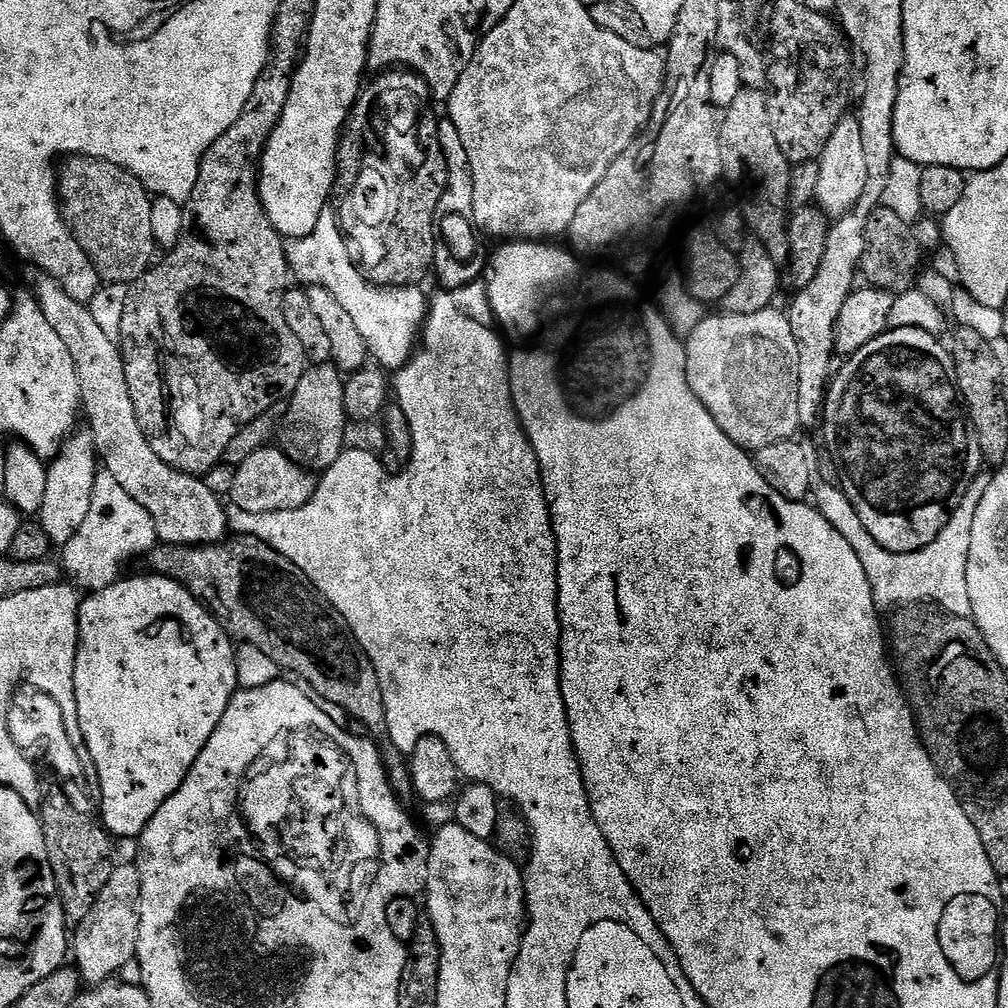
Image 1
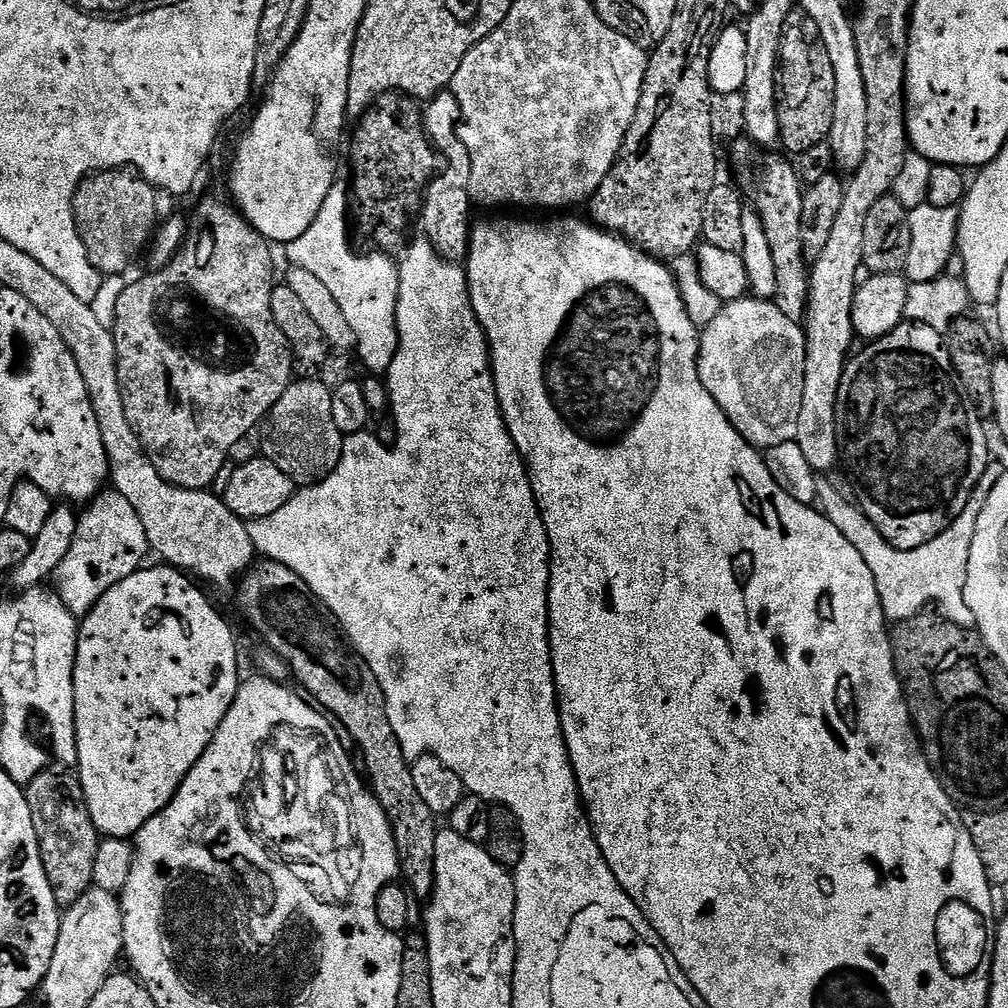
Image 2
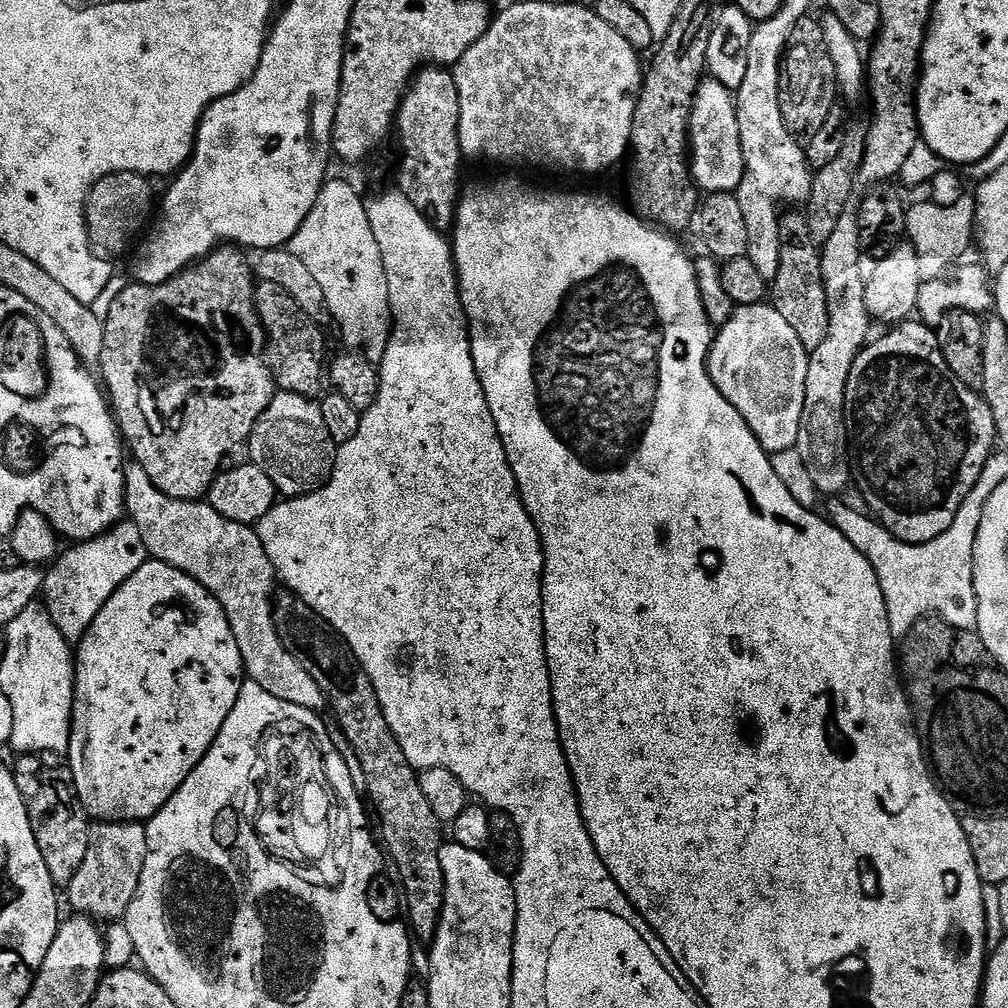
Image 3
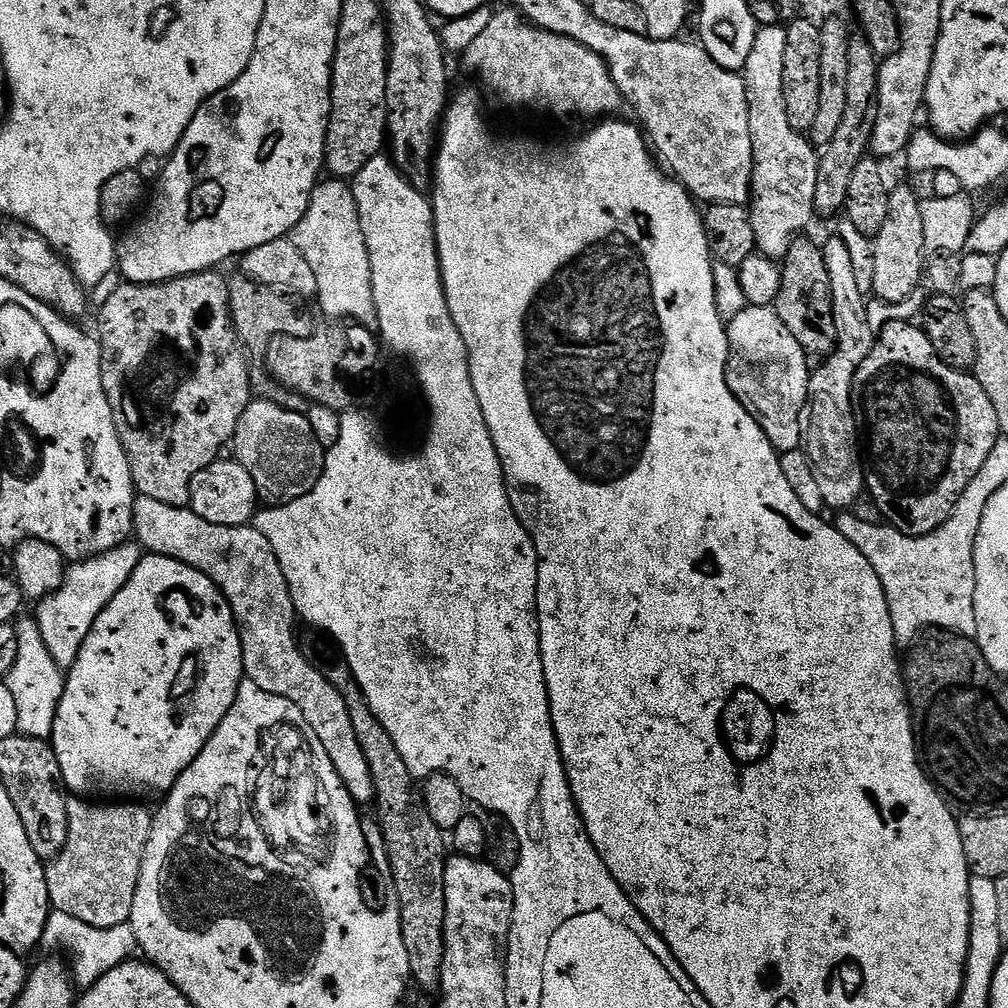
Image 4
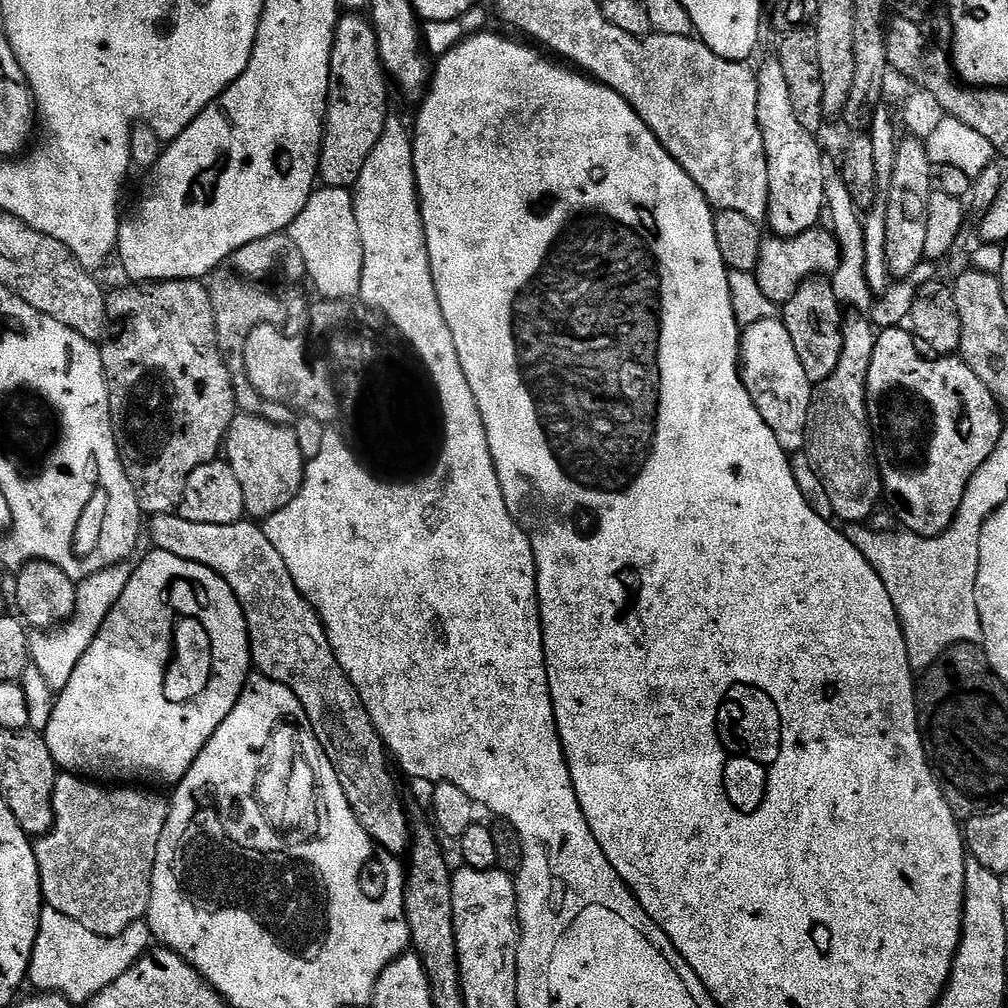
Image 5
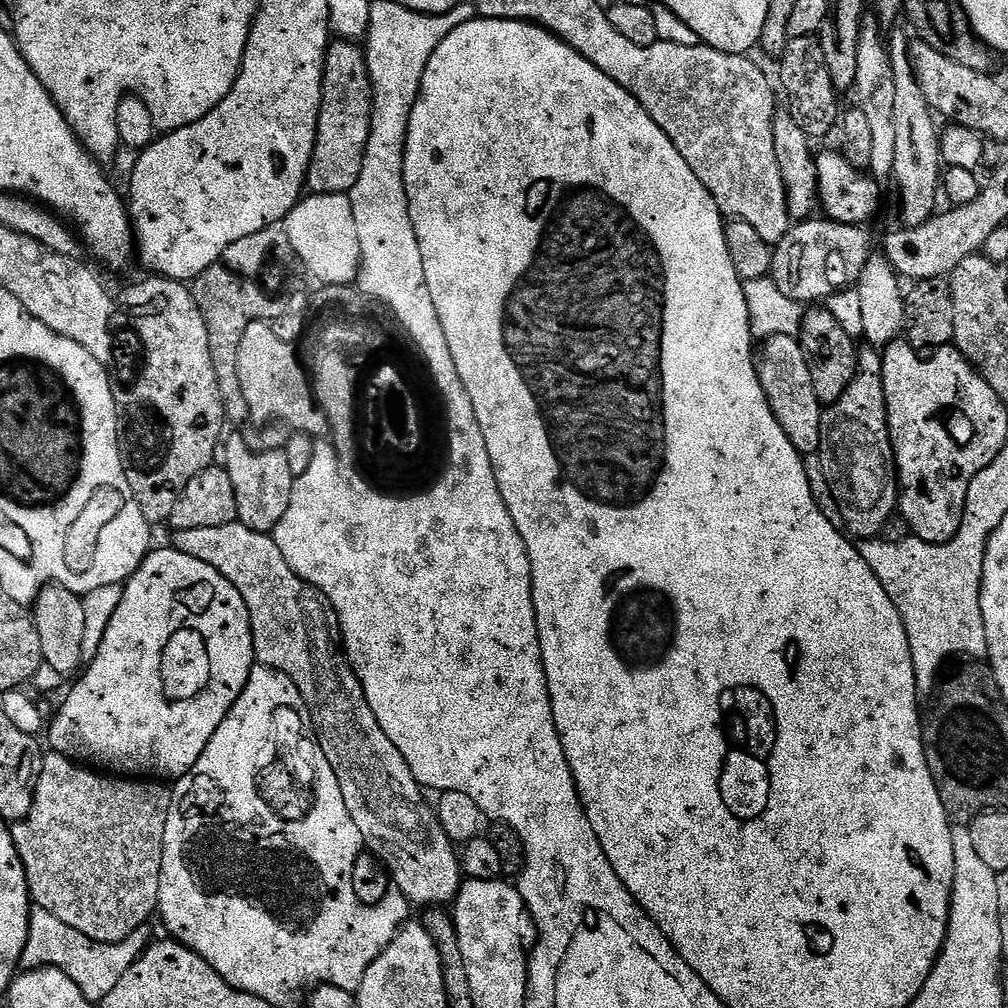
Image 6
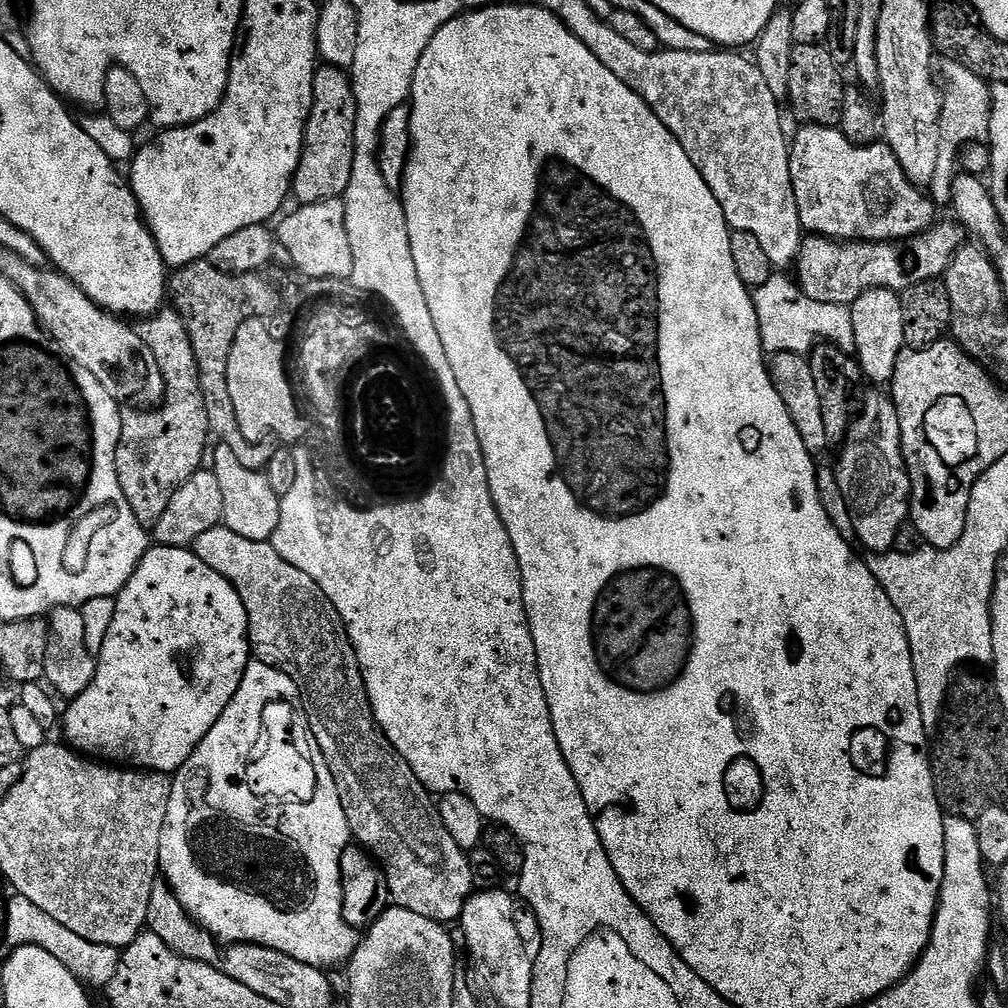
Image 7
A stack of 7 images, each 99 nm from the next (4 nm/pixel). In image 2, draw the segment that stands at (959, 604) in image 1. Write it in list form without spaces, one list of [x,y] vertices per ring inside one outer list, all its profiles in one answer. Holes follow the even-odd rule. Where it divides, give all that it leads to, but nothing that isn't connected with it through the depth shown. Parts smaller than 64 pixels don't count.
[[[989,462],[978,486],[974,486],[974,490],[970,494],[970,502],[966,502],[966,510],[962,510],[962,514],[958,514],[958,518],[954,518],[954,522],[945,532],[925,539],[923,542],[917,543],[920,544],[917,548],[908,548],[905,552],[900,548],[895,548],[892,545],[895,543],[890,542],[889,537],[883,536],[874,526],[874,522],[870,522],[870,518],[858,506],[845,503],[845,500],[841,499],[841,495],[830,486],[830,482],[826,478],[817,479],[816,499],[819,511],[823,512],[824,517],[830,522],[834,522],[834,526],[838,526],[838,530],[846,537],[846,542],[850,542],[850,546],[854,546],[854,550],[858,550],[858,554],[862,554],[866,566],[870,566],[870,574],[874,574],[874,586],[878,586],[878,598],[885,620],[889,622],[909,620],[912,616],[919,616],[932,605],[930,603],[934,603],[941,604],[943,615],[958,626],[966,629],[975,627],[976,618],[970,610],[968,600],[964,597],[968,563],[970,562],[970,542],[974,542],[974,526],[978,526],[978,514],[982,514],[982,506],[986,506],[986,498],[990,498],[990,490],[994,490],[994,486],[998,486],[998,478],[1002,478],[1005,470],[1005,465]]]

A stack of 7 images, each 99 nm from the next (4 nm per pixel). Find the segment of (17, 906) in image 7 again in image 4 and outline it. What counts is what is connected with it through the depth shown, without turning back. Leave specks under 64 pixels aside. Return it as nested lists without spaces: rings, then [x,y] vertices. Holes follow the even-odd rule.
[[[55,910],[48,913],[42,944],[43,947],[48,947],[52,951],[49,953],[52,954],[59,953],[56,952],[59,948],[69,948],[76,955],[76,961],[71,961],[70,972],[75,983],[84,990],[91,988],[94,982],[98,982],[98,978],[102,978],[102,974],[110,974],[110,970],[114,970],[114,966],[133,959],[138,948],[131,923],[99,928],[90,926],[78,918],[70,918],[70,914],[62,914]]]

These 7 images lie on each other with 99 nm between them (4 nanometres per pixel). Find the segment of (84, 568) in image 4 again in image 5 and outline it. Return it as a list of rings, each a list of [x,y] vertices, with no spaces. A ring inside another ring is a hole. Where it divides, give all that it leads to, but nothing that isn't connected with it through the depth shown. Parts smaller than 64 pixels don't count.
[[[128,562],[115,564],[98,570],[77,583],[74,614],[59,631],[52,634],[57,636],[52,636],[48,640],[48,664],[60,675],[61,681],[68,680],[70,674],[74,674],[74,666],[78,666],[82,654],[90,650],[90,642],[94,642],[98,630],[102,630],[102,622],[106,622],[106,614],[110,614],[110,610],[114,610],[114,602],[122,598],[122,590],[126,590],[126,582],[130,582],[132,577],[132,569],[133,565]]]

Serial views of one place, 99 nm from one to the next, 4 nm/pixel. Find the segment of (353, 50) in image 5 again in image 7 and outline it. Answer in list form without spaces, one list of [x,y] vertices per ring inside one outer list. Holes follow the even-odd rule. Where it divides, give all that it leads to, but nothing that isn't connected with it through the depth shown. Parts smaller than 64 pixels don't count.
[[[317,67],[302,158],[292,179],[291,195],[294,200],[296,196],[297,205],[317,204],[343,197],[346,186],[350,186],[350,170],[354,170],[354,126],[357,118],[358,106],[351,75],[342,68]]]

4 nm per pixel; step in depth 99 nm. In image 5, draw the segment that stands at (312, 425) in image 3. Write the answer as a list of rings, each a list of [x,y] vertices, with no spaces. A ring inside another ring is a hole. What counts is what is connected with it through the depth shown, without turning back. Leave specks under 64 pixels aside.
[[[237,414],[228,427],[222,452],[242,485],[245,513],[257,521],[263,522],[282,510],[282,506],[290,503],[304,484],[306,459],[298,446],[295,427]]]

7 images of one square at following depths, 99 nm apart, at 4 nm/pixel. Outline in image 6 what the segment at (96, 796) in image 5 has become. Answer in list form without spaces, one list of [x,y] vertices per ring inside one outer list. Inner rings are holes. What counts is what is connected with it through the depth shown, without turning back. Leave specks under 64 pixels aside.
[[[49,751],[44,758],[44,769],[36,783],[36,793],[30,814],[25,820],[17,820],[11,825],[14,846],[24,863],[28,892],[32,896],[35,907],[50,910],[54,918],[62,918],[66,926],[74,926],[86,938],[94,938],[94,942],[117,944],[126,938],[126,934],[134,934],[134,930],[145,927],[148,919],[154,916],[160,903],[160,871],[162,870],[162,850],[164,849],[164,835],[166,834],[166,818],[170,814],[172,793],[163,783],[145,782],[140,778],[117,778],[112,774],[101,774],[91,767],[66,758],[62,754]]]

